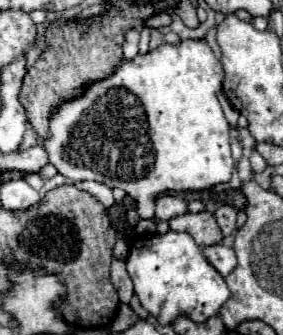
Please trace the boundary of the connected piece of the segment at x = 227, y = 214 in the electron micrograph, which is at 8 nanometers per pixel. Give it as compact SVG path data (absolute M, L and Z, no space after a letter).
M231 204L221 206L215 214L219 214L219 226L225 236L229 236L235 230L235 220L237 220L237 210Z

